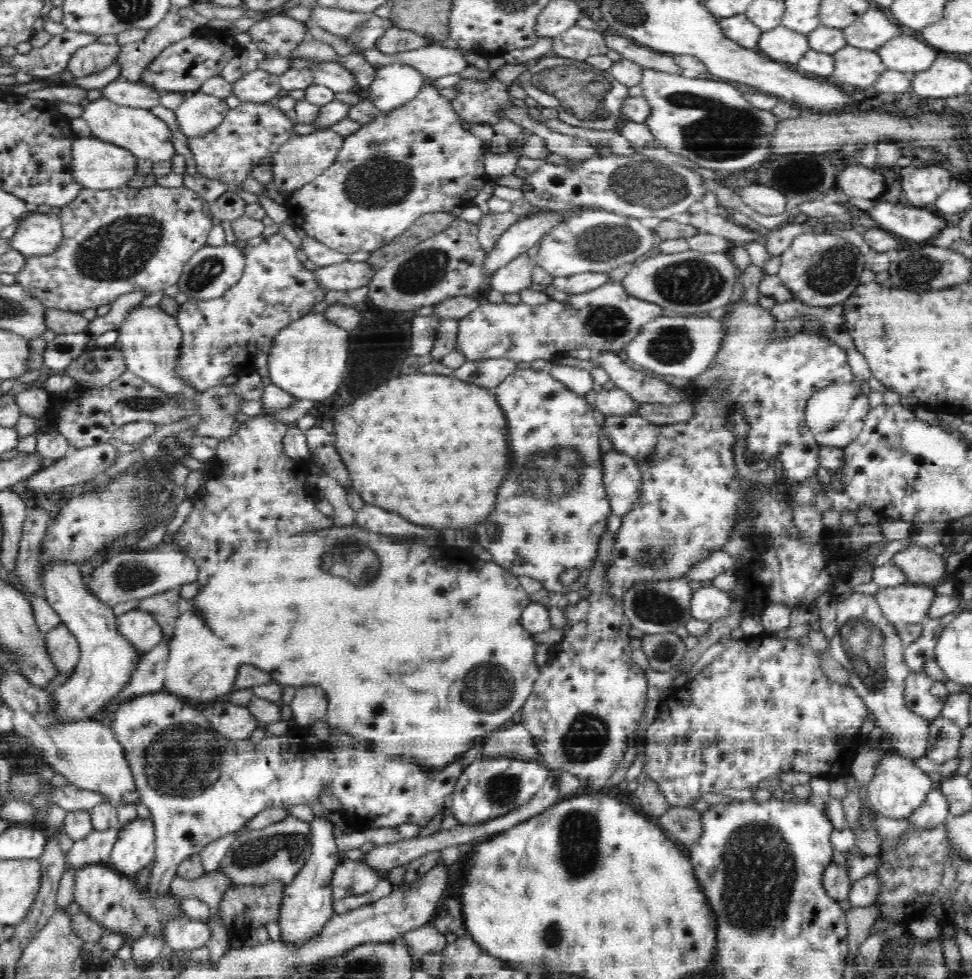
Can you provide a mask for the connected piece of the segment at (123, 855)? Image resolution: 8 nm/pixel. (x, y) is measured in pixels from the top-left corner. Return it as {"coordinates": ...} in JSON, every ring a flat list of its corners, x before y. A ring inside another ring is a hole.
{"coordinates":[[132,818,128,824,119,825,118,836,118,841,109,859,109,866,123,876,134,878,140,870,150,866,150,862,155,858,156,840,153,820,151,818]]}

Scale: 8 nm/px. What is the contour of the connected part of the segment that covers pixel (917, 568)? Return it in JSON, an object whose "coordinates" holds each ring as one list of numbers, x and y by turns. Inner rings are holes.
{"coordinates":[[910,544,906,549,894,554,893,563,907,574,908,584,934,585,938,580,947,578,950,572,946,571,946,560,940,554,934,553,932,548,924,548]]}

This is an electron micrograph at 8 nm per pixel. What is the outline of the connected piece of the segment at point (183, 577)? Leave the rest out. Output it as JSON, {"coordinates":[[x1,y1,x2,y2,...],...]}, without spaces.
{"coordinates":[[175,549,166,552,146,552,146,554,118,554,114,558,106,558,102,566,96,567,88,580,87,590,103,603,110,607,128,600,140,600,152,595,169,591,180,584,190,584,197,581,198,567,189,556]]}

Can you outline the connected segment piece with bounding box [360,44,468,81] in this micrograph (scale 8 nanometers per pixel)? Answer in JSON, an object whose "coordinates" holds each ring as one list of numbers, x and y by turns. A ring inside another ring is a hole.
{"coordinates":[[436,44,418,48,418,50,396,52,396,54,384,54,377,48,370,48,360,52,360,55,366,57,366,60,375,68,394,62,414,66,426,80,432,81,459,74,468,66,468,62,460,51]]}

